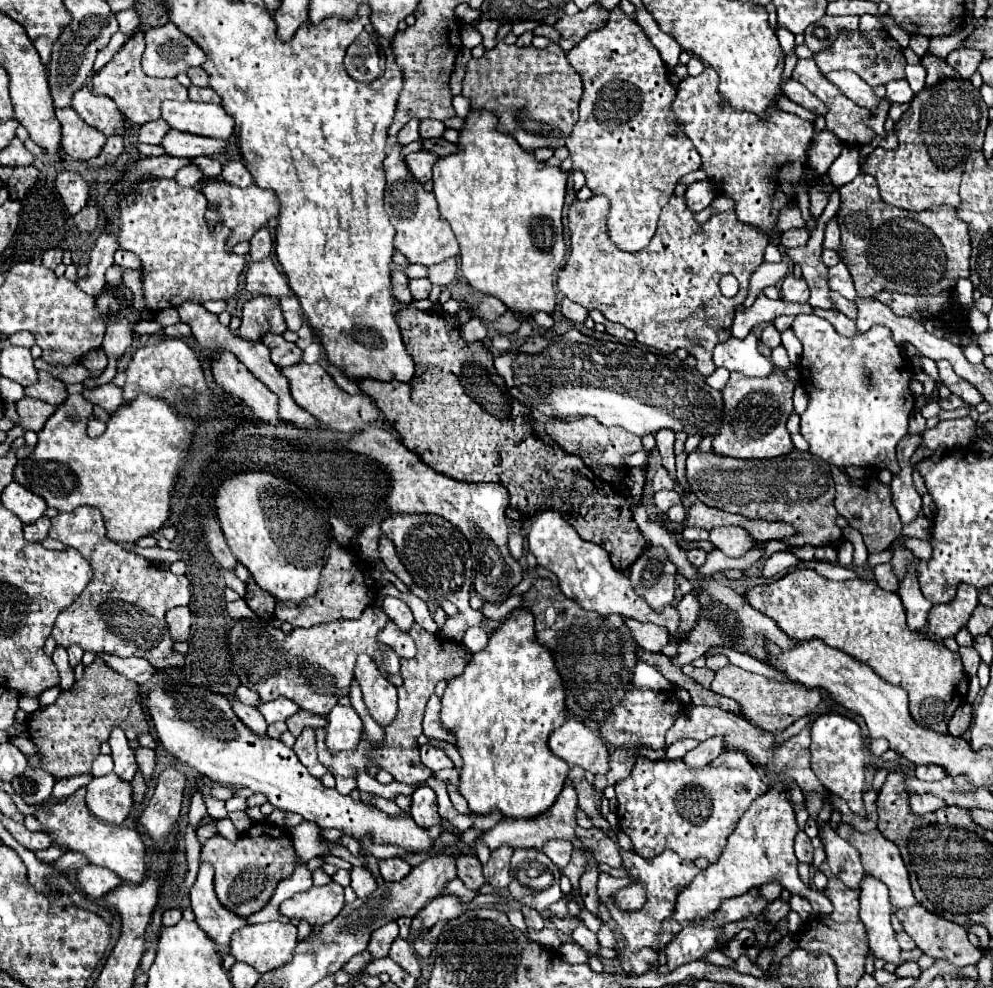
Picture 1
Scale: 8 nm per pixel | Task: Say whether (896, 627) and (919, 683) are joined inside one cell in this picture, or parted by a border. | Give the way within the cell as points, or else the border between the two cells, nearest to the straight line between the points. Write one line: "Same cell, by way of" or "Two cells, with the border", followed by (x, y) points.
Same cell, by way of (912, 679)

